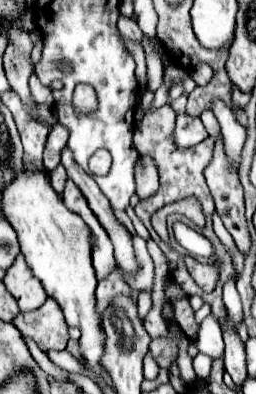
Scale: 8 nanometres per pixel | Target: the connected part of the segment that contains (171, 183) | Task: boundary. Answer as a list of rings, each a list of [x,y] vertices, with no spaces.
[[[163,105],[163,107],[159,107],[155,111],[147,111],[147,113],[149,115],[143,117],[143,123],[139,123],[135,127],[135,147],[137,147],[137,151],[141,155],[149,155],[155,161],[157,171],[159,171],[159,179],[161,179],[161,187],[159,187],[159,191],[155,195],[151,195],[147,199],[141,199],[137,203],[137,207],[135,207],[135,213],[139,215],[139,219],[149,229],[151,237],[157,241],[155,231],[151,227],[151,215],[155,211],[159,211],[167,203],[173,203],[173,201],[179,201],[179,199],[195,195],[201,201],[201,205],[203,205],[203,213],[205,213],[205,219],[207,219],[205,229],[207,229],[207,233],[213,233],[213,229],[211,229],[211,215],[215,211],[215,203],[211,199],[211,193],[209,193],[209,187],[207,187],[205,175],[203,175],[203,171],[205,171],[205,167],[207,167],[207,163],[211,161],[211,155],[213,155],[213,139],[207,137],[203,143],[199,143],[195,147],[181,149],[173,141],[175,125],[171,121],[171,113],[175,113],[175,111],[169,105]]]

